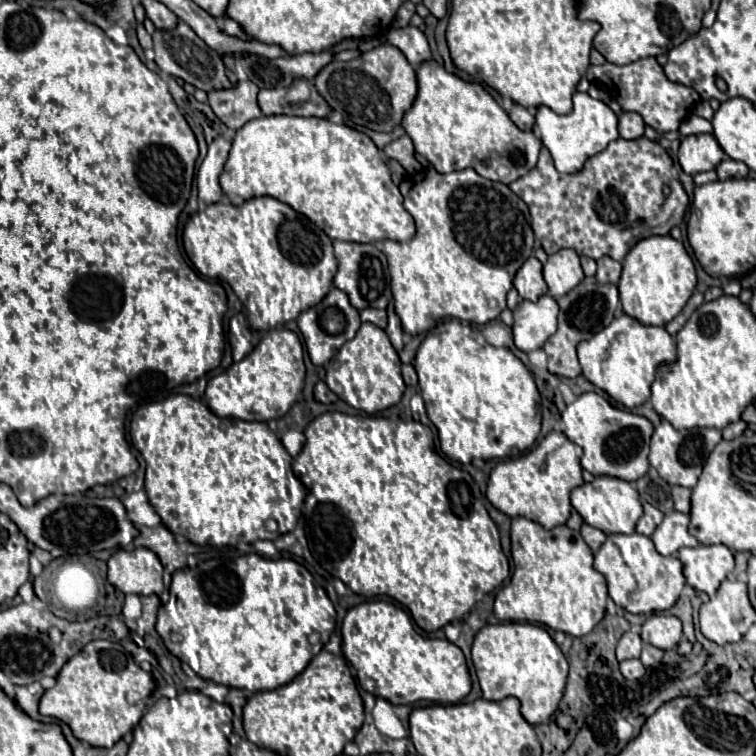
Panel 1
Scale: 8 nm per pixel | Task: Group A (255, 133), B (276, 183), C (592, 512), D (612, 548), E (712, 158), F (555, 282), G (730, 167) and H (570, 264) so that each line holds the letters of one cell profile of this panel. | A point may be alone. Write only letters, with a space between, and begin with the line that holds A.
A B
C
D
E
F H
G

